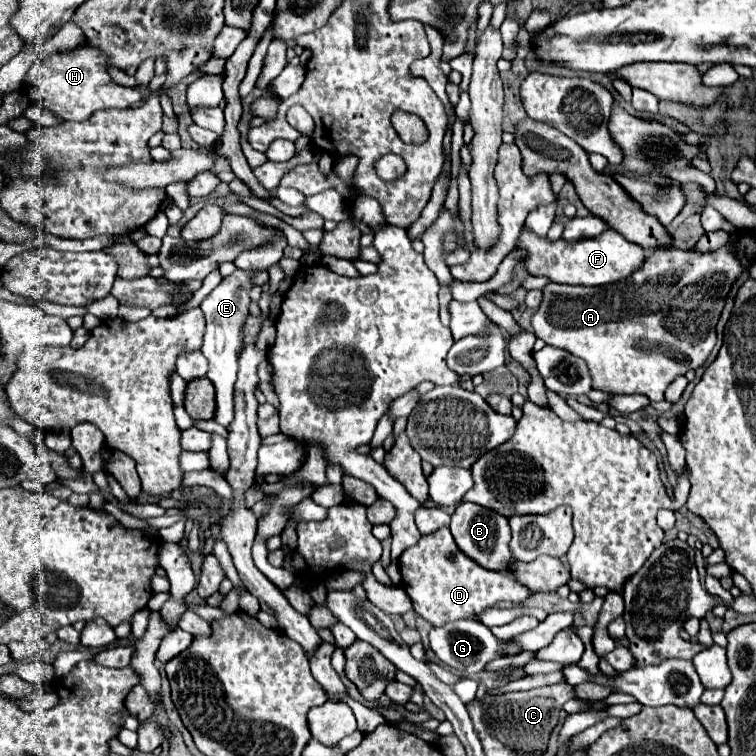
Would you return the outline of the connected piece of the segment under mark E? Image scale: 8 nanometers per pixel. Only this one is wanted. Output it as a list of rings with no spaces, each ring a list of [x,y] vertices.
[[[236,269],[232,275],[222,277],[222,283],[210,295],[206,295],[206,299],[200,305],[200,309],[206,315],[206,331],[204,331],[204,341],[202,341],[200,351],[210,363],[206,377],[212,381],[216,389],[214,421],[226,429],[234,419],[232,397],[234,397],[234,383],[238,375],[238,357],[240,357],[240,351],[244,349],[244,323],[250,315],[248,305],[250,305],[250,291],[254,287],[252,283],[254,275],[256,275],[254,271]]]

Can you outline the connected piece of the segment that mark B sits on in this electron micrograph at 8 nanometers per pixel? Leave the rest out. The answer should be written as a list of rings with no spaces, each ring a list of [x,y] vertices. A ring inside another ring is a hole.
[[[462,503],[456,507],[454,515],[452,515],[452,523],[450,523],[450,531],[454,535],[456,545],[468,555],[472,557],[476,563],[484,565],[486,569],[492,571],[506,571],[508,563],[512,559],[510,553],[510,525],[508,519],[504,519],[500,513],[486,509],[482,505],[476,503]]]

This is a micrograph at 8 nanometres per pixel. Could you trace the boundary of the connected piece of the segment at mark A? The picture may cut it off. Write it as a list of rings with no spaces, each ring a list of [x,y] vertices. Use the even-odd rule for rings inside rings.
[[[730,241],[712,253],[694,253],[690,249],[652,251],[642,269],[628,277],[628,281],[620,281],[620,285],[546,285],[544,301],[532,317],[534,335],[548,345],[568,349],[576,357],[588,361],[594,389],[616,395],[642,393],[650,397],[650,401],[662,401],[666,387],[676,379],[676,375],[684,375],[690,363],[692,369],[700,367],[710,355],[716,345],[716,323],[724,307],[724,297],[740,273]]]

